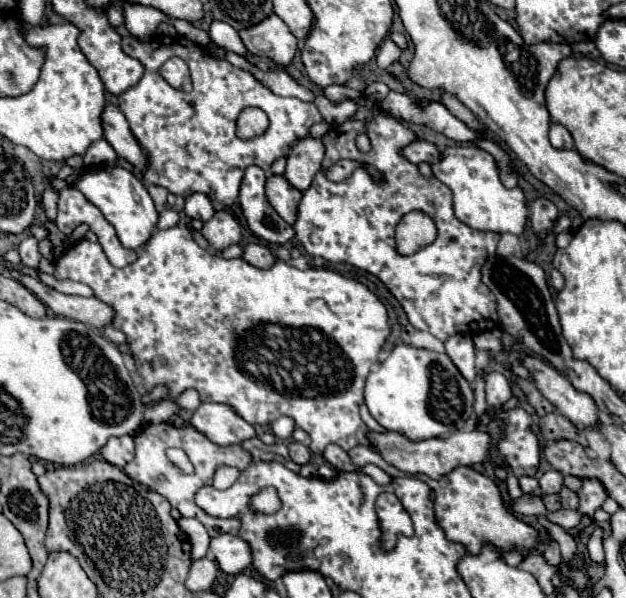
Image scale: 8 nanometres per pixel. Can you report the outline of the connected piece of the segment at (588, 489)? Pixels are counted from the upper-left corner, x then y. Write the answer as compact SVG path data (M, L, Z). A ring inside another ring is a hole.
M584 479L584 487L578 491L578 497L580 497L580 511L582 513L594 513L602 503L604 499L608 497L604 485L596 479Z

